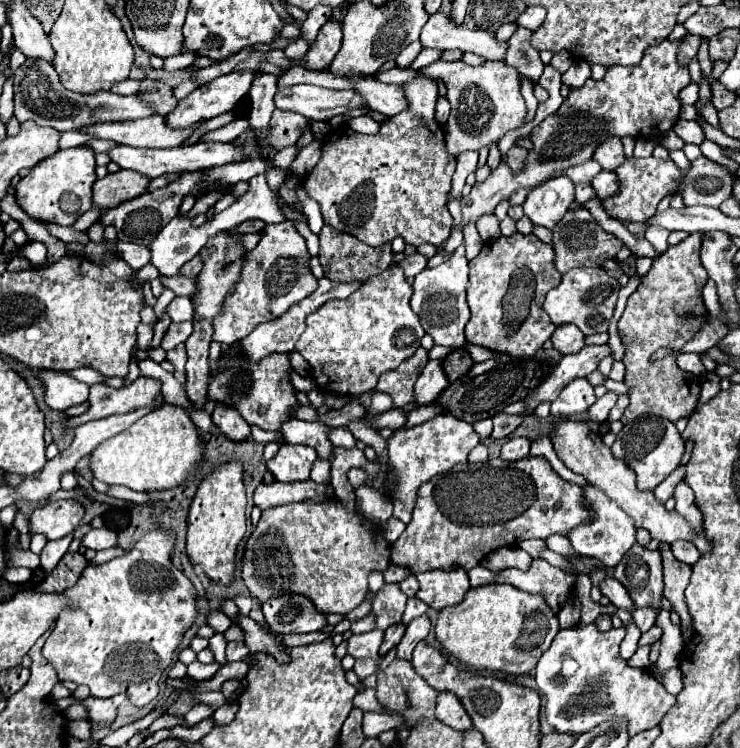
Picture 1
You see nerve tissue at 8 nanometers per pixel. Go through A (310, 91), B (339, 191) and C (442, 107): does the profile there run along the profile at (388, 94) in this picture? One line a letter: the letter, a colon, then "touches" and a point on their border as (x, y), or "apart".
A: touches (362, 96)
B: touches (408, 103)
C: apart

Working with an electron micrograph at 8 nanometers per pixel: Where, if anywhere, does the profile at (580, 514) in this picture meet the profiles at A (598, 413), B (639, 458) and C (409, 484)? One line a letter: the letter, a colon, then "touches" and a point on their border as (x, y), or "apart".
A: apart
B: apart
C: touches (425, 482)

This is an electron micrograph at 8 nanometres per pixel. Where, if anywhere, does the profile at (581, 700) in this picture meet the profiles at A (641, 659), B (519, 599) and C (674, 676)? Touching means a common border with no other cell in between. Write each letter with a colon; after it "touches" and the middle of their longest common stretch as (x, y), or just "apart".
A: touches (635, 667)
B: touches (545, 650)
C: touches (667, 690)

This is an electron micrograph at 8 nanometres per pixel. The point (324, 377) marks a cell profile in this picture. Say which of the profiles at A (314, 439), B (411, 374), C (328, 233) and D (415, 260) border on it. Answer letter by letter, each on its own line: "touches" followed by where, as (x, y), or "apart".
A: apart
B: touches (396, 367)
C: touches (378, 274)
D: touches (402, 270)

